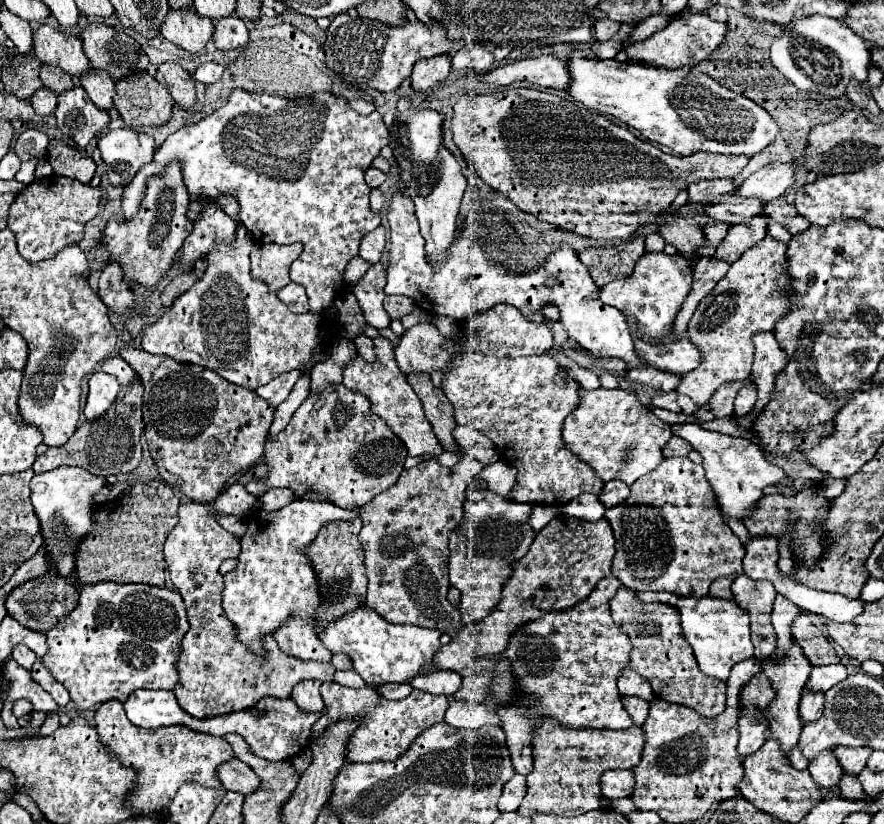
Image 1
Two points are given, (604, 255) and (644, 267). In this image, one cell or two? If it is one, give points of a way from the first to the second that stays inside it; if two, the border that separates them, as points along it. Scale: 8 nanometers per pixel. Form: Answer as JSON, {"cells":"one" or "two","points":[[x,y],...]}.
{"cells":"two","points":[[598,291],[605,284],[613,280],[620,280],[630,276],[633,273],[635,262],[646,251]]}

